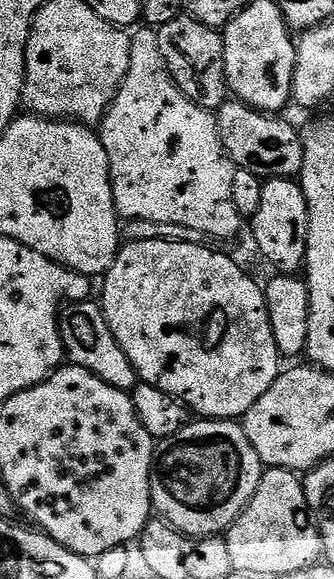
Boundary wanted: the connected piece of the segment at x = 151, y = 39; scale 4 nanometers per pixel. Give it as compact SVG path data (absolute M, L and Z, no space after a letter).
M151 27L137 28L131 34L130 43L130 67L126 71L126 79L120 84L120 89L116 92L116 98L112 100L112 106L104 114L103 121L98 126L100 132L100 145L104 148L104 153L108 156L107 172L112 175L112 198L116 204L116 211L121 218L132 221L149 221L152 225L177 225L180 229L193 229L196 233L201 233L204 237L217 237L220 241L228 241L231 237L236 237L240 233L242 218L238 215L238 207L234 207L233 188L234 175L237 167L233 164L230 157L223 147L220 138L220 129L217 125L217 118L211 112L198 103L186 99L183 91L172 82L172 77L168 73L168 68L162 55L162 47L158 43L158 32Z

